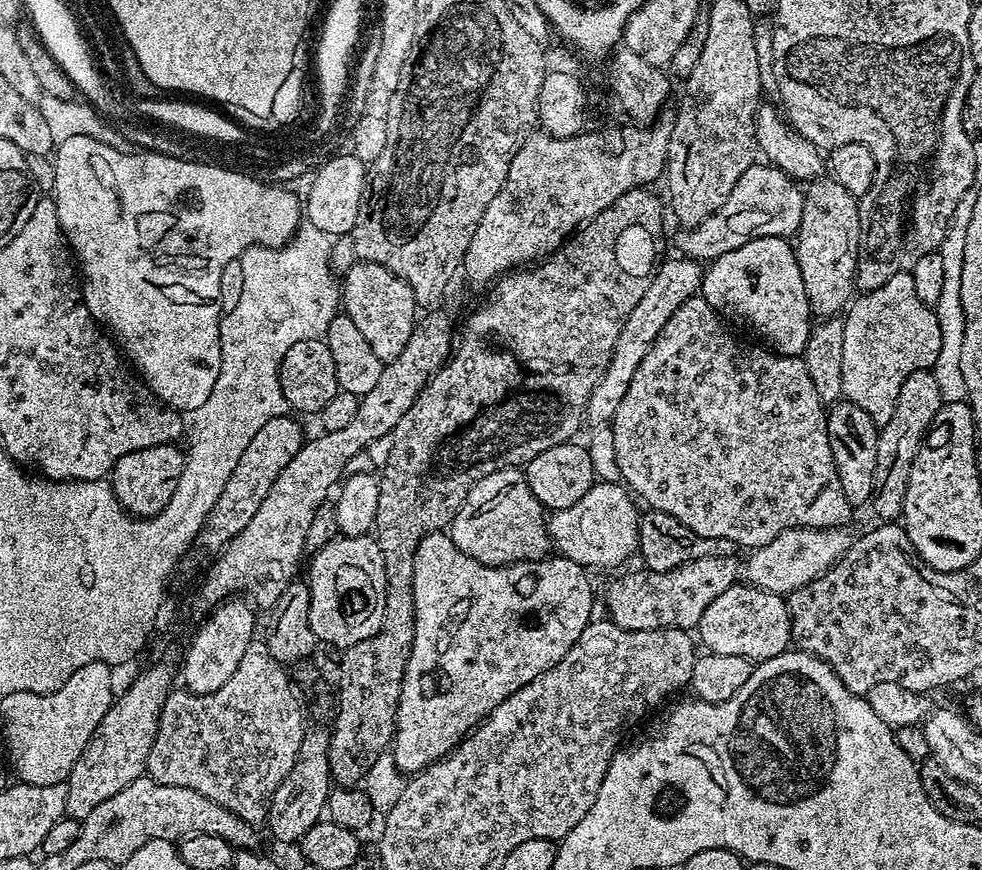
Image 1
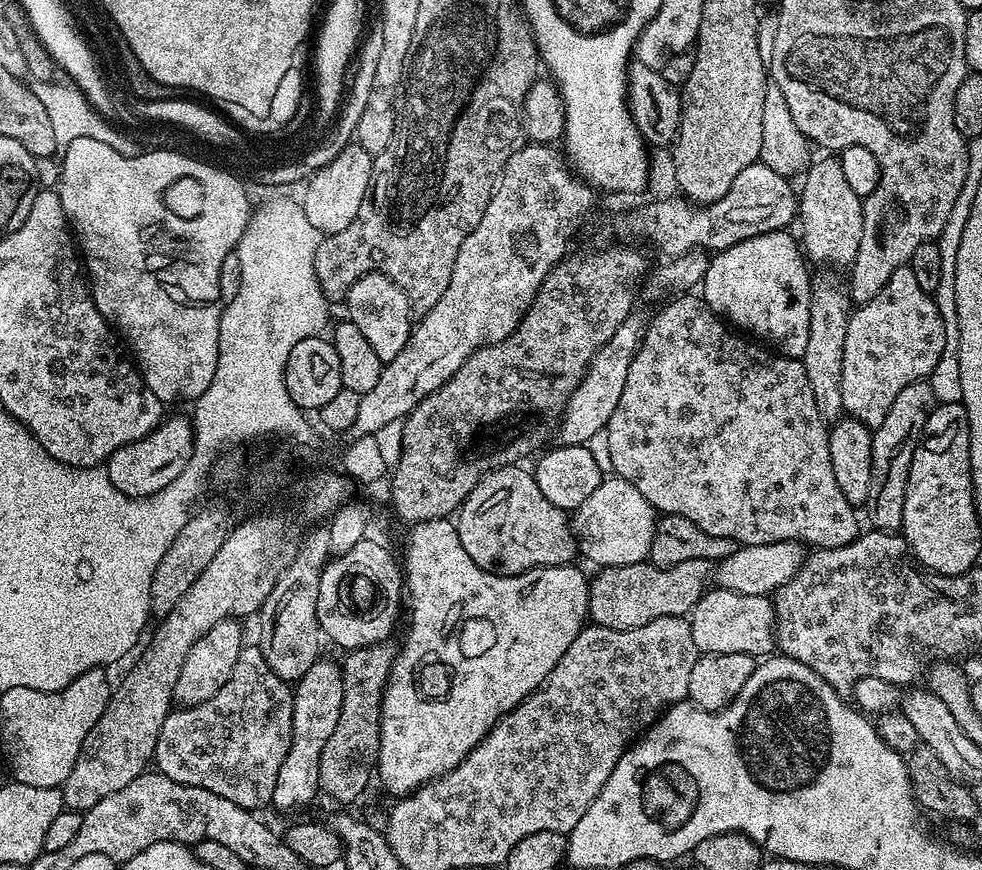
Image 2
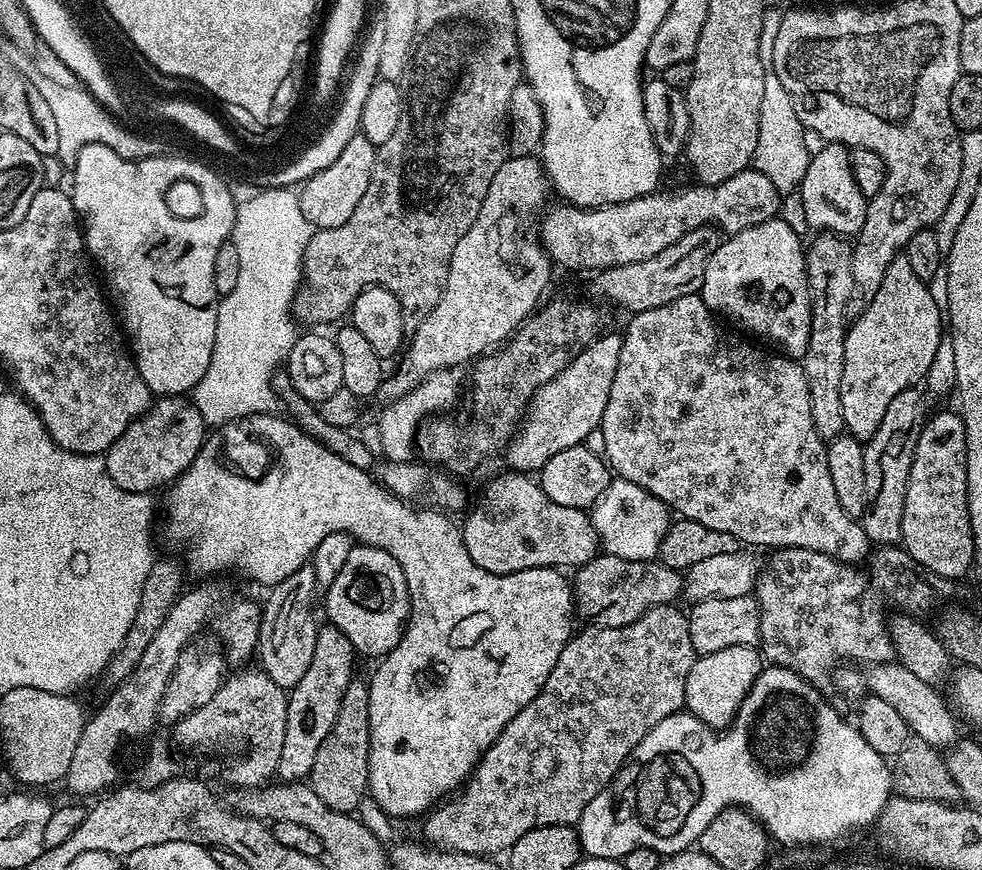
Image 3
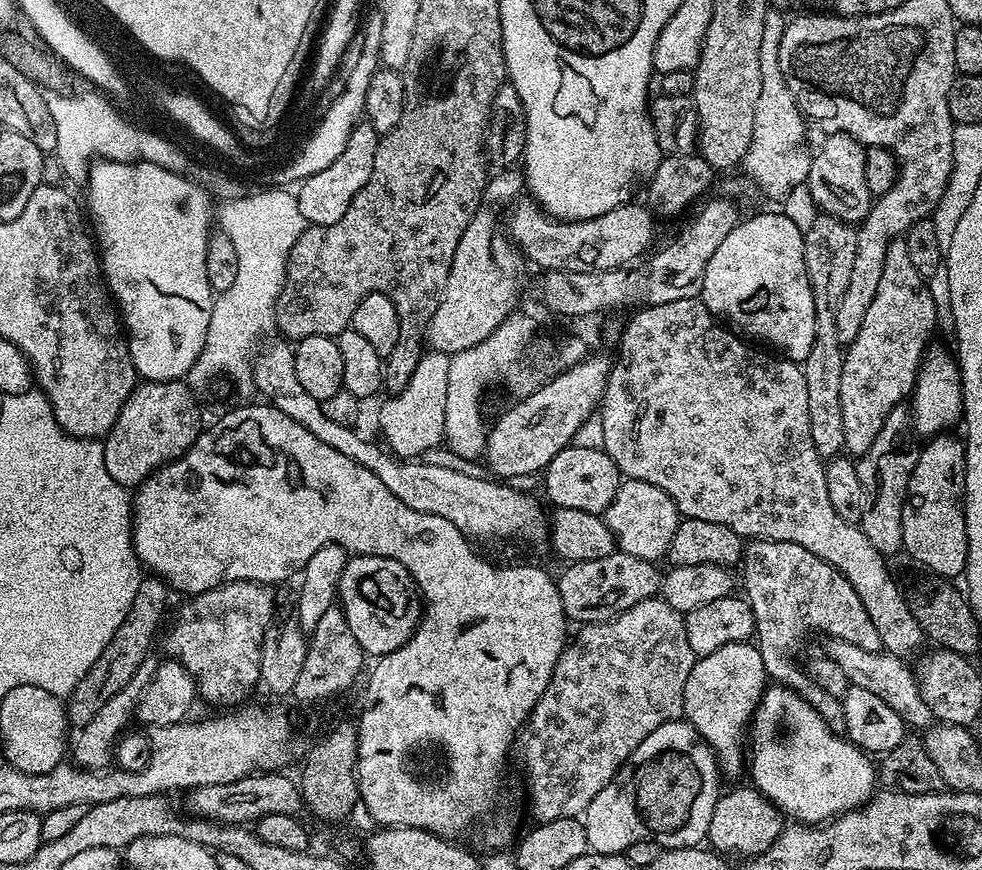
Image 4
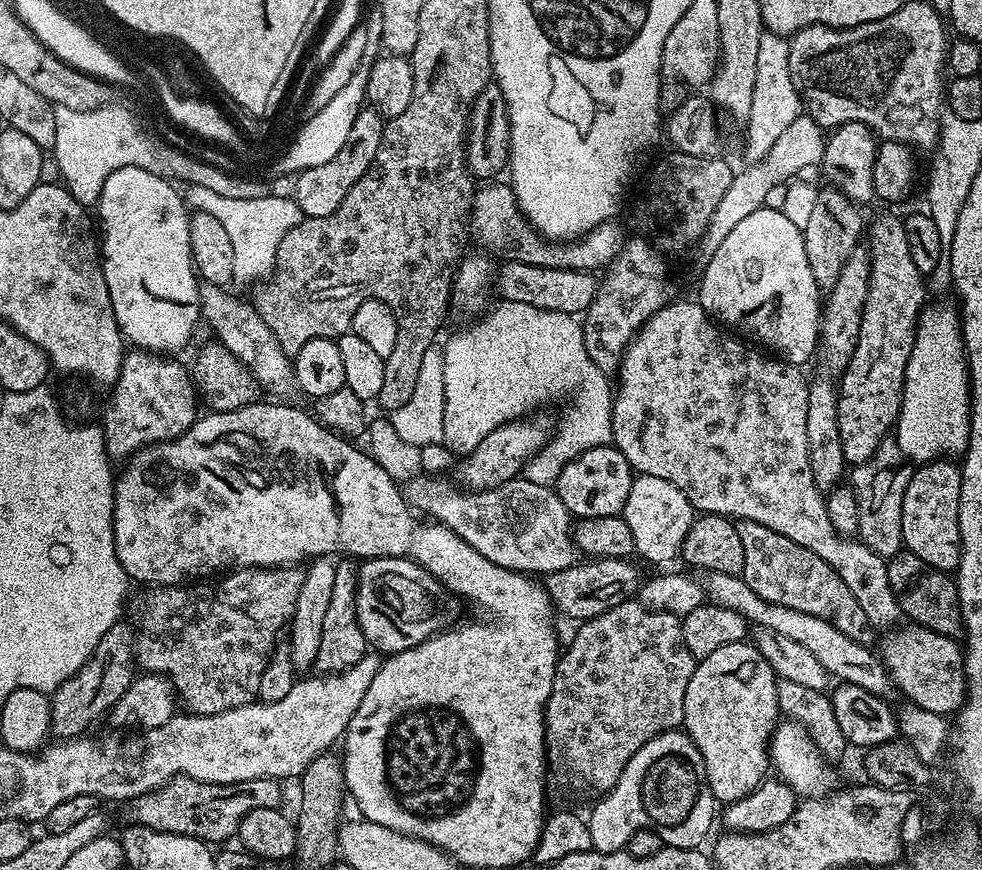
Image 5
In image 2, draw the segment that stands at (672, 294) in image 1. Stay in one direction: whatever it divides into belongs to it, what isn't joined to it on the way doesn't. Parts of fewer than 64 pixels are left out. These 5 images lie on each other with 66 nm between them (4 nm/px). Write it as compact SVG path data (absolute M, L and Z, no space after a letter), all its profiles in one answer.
M633 314L614 330L614 338L606 342L598 350L592 365L586 370L580 385L570 394L568 404L564 408L562 423L558 428L560 444L587 445L596 435L603 433L610 422L610 414L618 407L618 398L622 398L622 389L626 386L626 374L630 370L630 362L634 362L634 354L639 350L646 327L645 317Z

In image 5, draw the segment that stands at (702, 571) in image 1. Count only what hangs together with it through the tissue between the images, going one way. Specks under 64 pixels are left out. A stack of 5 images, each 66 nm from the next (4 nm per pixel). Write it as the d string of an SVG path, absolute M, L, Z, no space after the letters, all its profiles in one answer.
M592 558L570 566L566 570L549 572L543 577L544 589L552 600L553 609L575 622L592 620L598 614L606 614L614 606L633 599L640 591L642 575L632 565L631 559Z

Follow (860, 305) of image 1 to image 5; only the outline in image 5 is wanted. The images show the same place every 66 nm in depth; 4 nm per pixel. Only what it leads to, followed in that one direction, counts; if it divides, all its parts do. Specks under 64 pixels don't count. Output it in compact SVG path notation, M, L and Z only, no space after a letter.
M880 216L866 228L866 242L869 242L870 286L866 294L866 306L862 314L862 330L858 330L858 346L854 346L854 358L846 366L838 380L838 434L842 434L842 454L845 465L855 466L866 462L878 450L883 440L889 439L896 418L900 415L900 403L904 393L906 362L910 362L910 350L916 337L916 319L926 307L926 276L914 266L910 246L906 242L906 226L896 216Z

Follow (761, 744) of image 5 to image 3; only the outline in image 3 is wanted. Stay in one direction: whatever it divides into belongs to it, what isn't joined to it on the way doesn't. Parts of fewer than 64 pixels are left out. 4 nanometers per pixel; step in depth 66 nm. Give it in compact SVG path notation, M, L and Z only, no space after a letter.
M726 646L726 650L697 656L694 666L690 666L690 674L686 674L684 708L712 728L723 730L738 714L761 671L762 656L753 646Z

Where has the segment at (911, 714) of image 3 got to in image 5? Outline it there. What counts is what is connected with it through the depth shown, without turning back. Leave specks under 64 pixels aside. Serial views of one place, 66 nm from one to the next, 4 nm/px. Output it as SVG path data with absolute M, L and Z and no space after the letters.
M710 572L703 577L702 583L707 599L711 603L726 606L726 610L738 610L738 614L742 614L742 618L748 621L749 625L786 634L786 638L799 642L805 650L810 650L810 654L814 654L814 658L818 658L818 662L822 662L822 666L826 666L829 677L845 684L862 686L862 690L870 690L876 696L884 696L887 688L893 687L892 677L888 675L883 660L873 649L871 652L871 647L867 643L861 643L842 634L838 626L826 622L820 616L802 614L800 610L790 610L788 606L778 606L758 598L758 594L750 590L743 575L731 576Z

